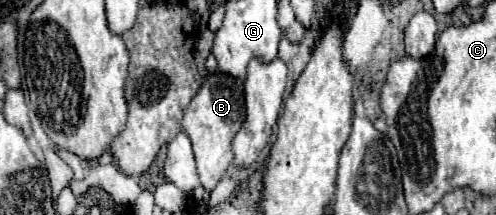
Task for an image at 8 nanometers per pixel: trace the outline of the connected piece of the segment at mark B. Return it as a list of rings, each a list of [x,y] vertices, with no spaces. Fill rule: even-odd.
[[[217,72],[217,74],[209,74],[203,80],[201,90],[185,110],[183,130],[191,138],[195,160],[197,160],[197,174],[199,174],[201,186],[207,192],[211,192],[217,186],[217,182],[221,180],[221,176],[231,164],[231,138],[237,134],[245,118],[243,102],[245,102],[243,82],[229,74]]]

